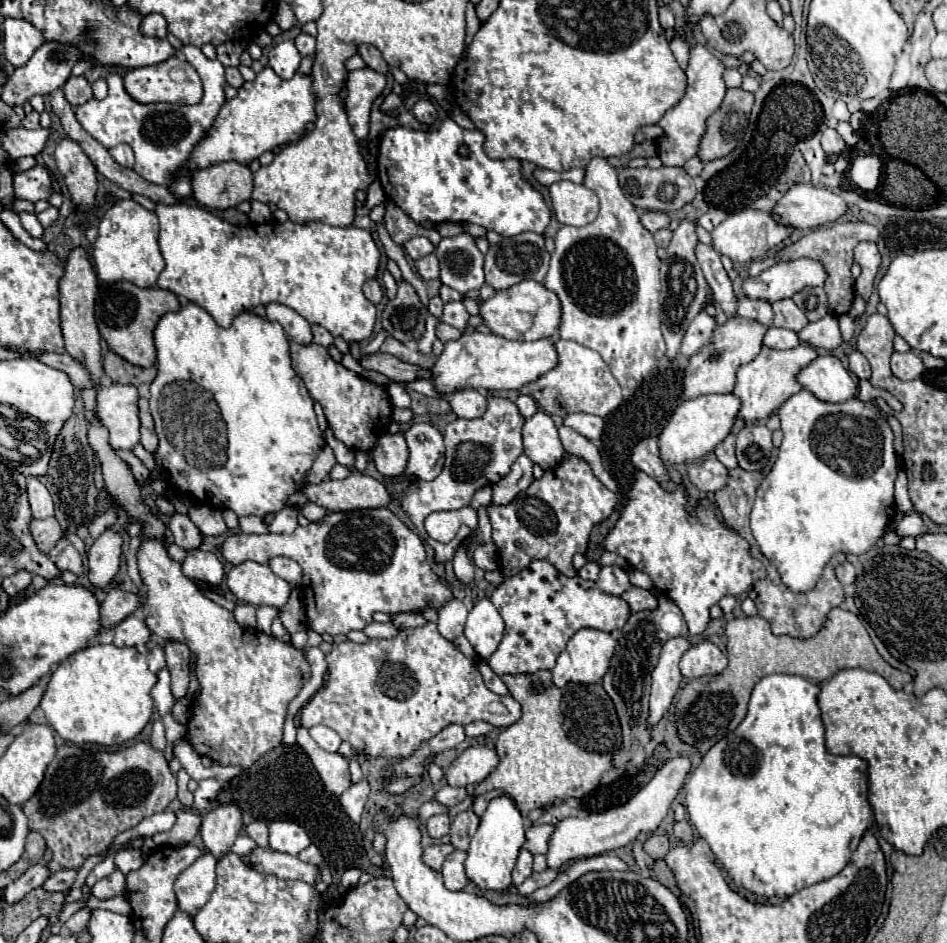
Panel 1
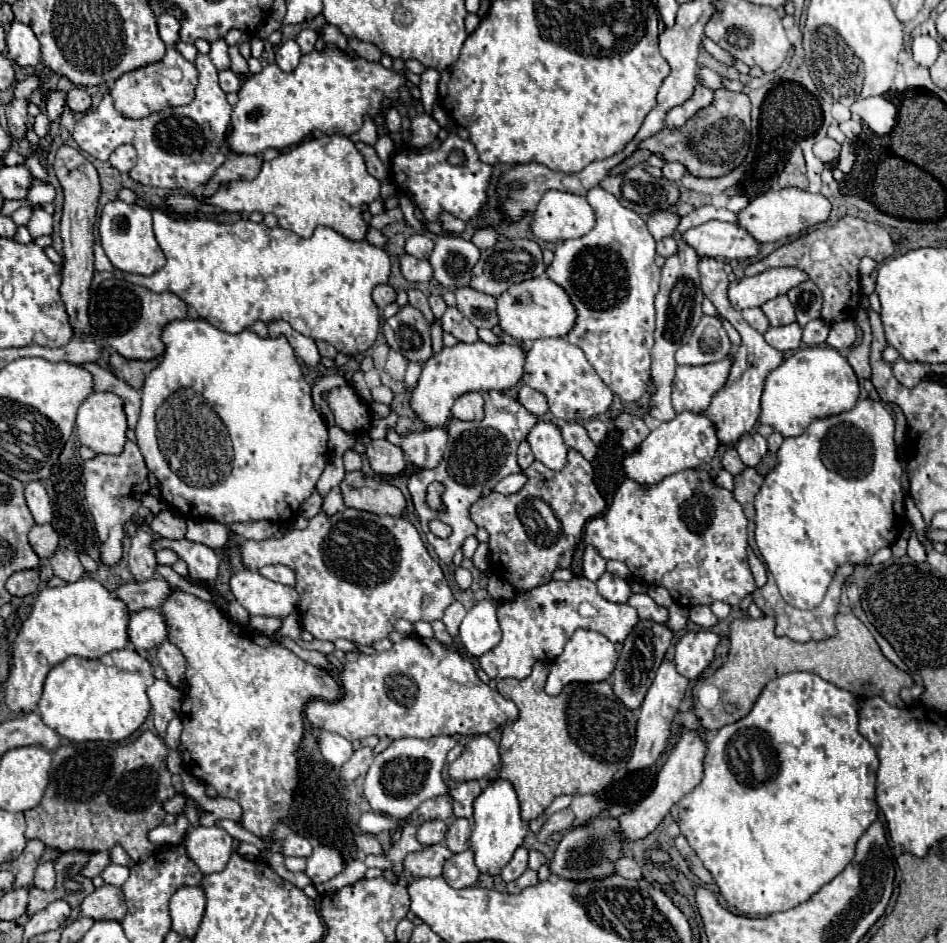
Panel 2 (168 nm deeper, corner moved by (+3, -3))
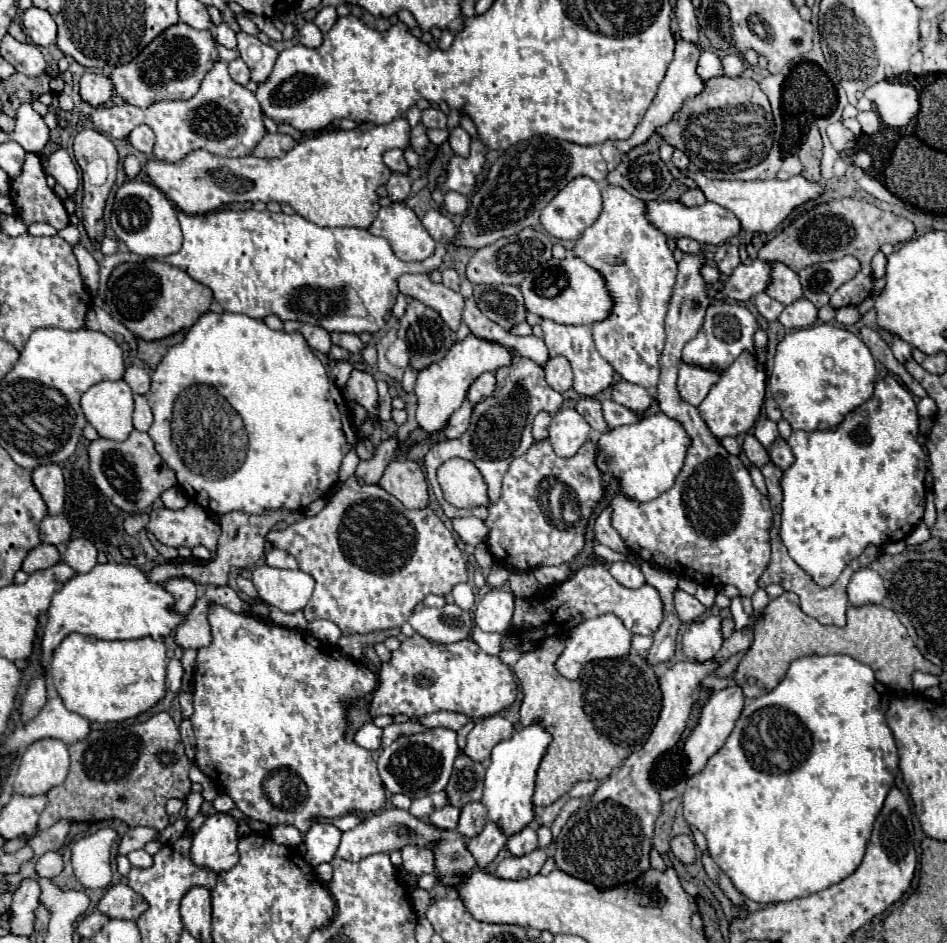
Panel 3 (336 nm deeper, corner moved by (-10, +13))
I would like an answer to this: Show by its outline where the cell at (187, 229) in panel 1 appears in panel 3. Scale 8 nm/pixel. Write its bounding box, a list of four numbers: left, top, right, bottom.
[164,210,446,332]

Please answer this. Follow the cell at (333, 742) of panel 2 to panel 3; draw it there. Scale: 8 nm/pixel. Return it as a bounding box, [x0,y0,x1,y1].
[354,724,382,750]

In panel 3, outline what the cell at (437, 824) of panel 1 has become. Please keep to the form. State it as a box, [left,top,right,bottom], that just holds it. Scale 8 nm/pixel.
[428,806,460,830]

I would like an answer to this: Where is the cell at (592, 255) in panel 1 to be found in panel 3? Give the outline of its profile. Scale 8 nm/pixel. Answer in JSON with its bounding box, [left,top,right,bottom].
[572,184,678,388]

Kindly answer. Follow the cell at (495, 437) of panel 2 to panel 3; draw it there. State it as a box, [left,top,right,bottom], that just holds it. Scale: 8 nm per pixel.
[424,356,562,518]

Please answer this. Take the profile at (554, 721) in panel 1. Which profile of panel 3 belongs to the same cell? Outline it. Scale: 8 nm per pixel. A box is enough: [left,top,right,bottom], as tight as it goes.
[512,636,662,806]

